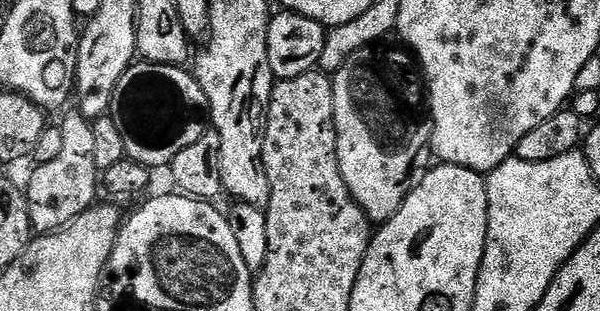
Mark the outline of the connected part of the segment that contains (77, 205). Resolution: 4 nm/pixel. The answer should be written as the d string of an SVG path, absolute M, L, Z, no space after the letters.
M71 112L63 113L60 125L64 132L62 148L56 160L48 160L48 164L37 164L30 174L30 183L24 186L30 225L38 232L53 232L61 226L66 226L80 212L95 205L94 198L100 194L100 171L96 168L94 159L94 127L93 121L83 114Z

